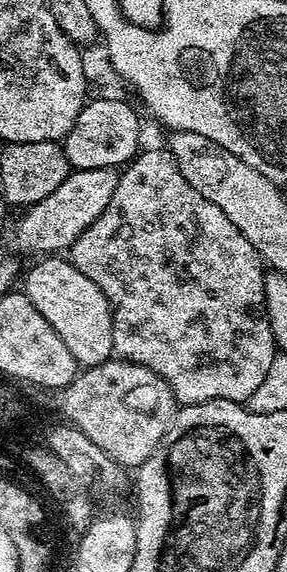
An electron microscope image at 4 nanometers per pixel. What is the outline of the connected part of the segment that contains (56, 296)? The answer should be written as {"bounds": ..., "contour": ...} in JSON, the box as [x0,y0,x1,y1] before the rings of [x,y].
{"bounds":[25,257,115,369],"contour":[[[43,257],[36,263],[39,264],[27,275],[25,294],[37,309],[37,313],[41,313],[41,317],[45,317],[49,325],[53,325],[57,337],[65,341],[76,364],[86,369],[112,358],[115,346],[111,306],[105,293],[101,293],[101,289],[97,289],[97,285],[93,285],[93,281],[85,277],[85,273],[78,271],[71,264],[70,258]]]}

